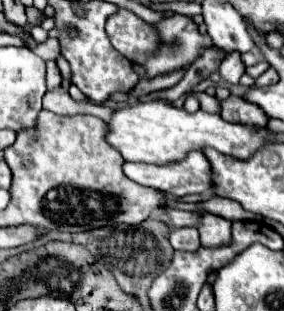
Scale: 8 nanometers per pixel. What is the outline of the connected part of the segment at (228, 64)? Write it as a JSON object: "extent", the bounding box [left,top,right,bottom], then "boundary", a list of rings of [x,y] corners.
{"extent":[220,51,244,83],"boundary":[[[234,51],[220,63],[220,77],[228,83],[238,83],[242,75],[244,75],[244,65],[240,61],[240,55]]]}

